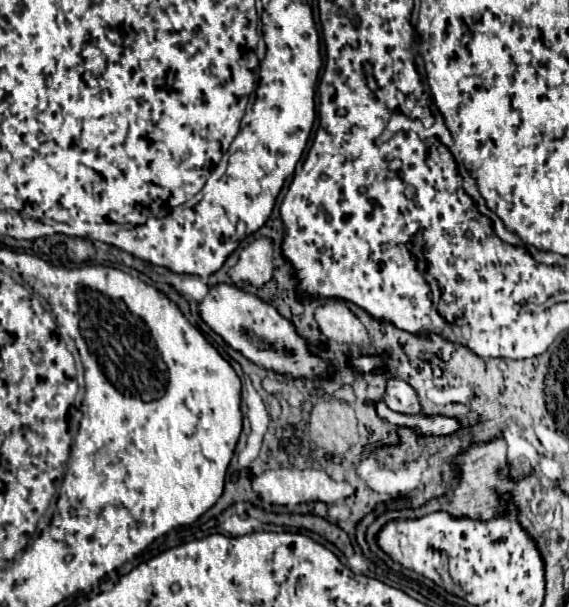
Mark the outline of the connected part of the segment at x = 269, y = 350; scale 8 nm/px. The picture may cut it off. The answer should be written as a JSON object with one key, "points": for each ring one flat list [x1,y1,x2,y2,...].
{"points":[[236,285,210,287,208,295,200,301,200,315,220,337,224,337,228,345,260,367,292,377,328,377,328,365,306,347,306,341,294,331,294,325,272,305,238,289]]}

